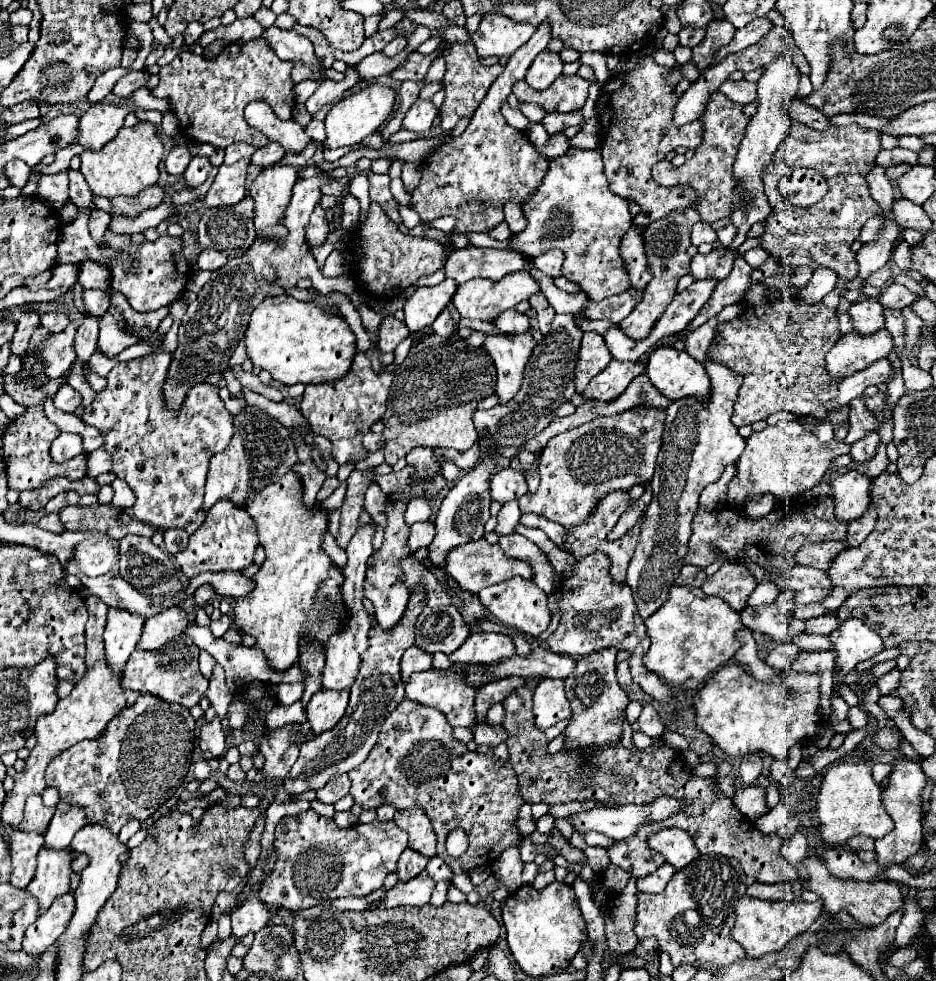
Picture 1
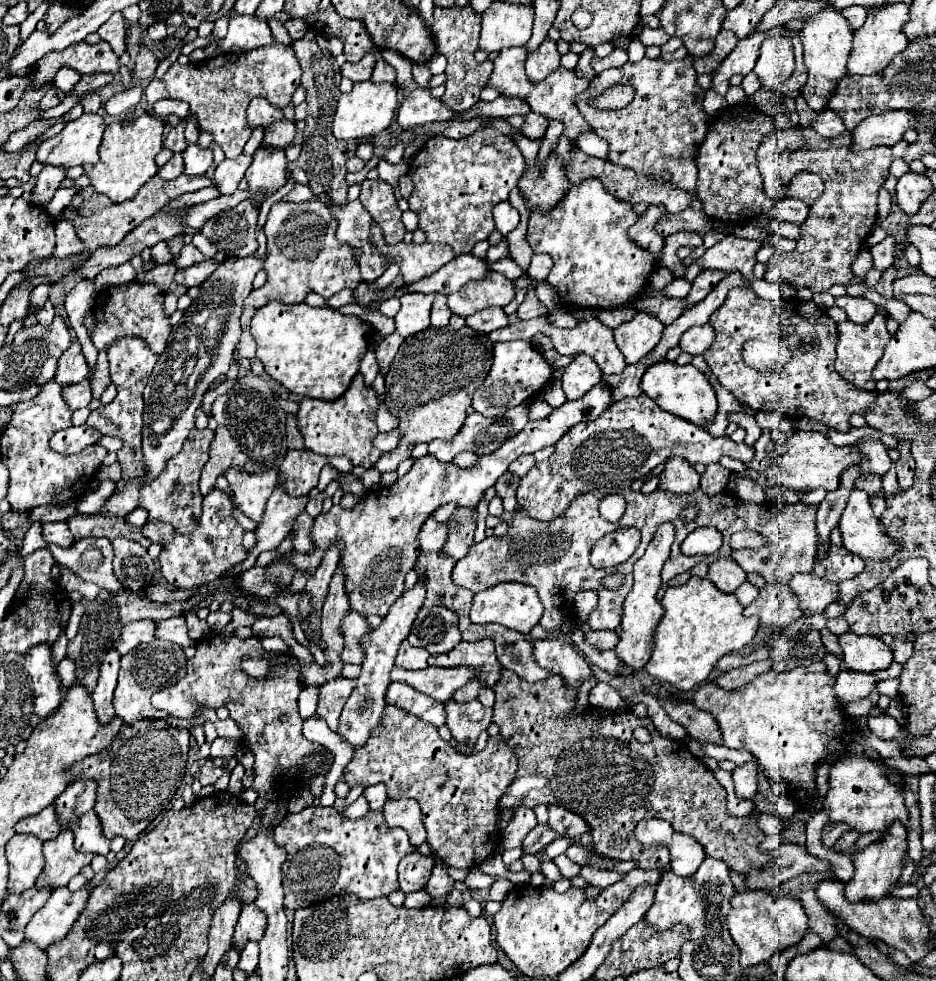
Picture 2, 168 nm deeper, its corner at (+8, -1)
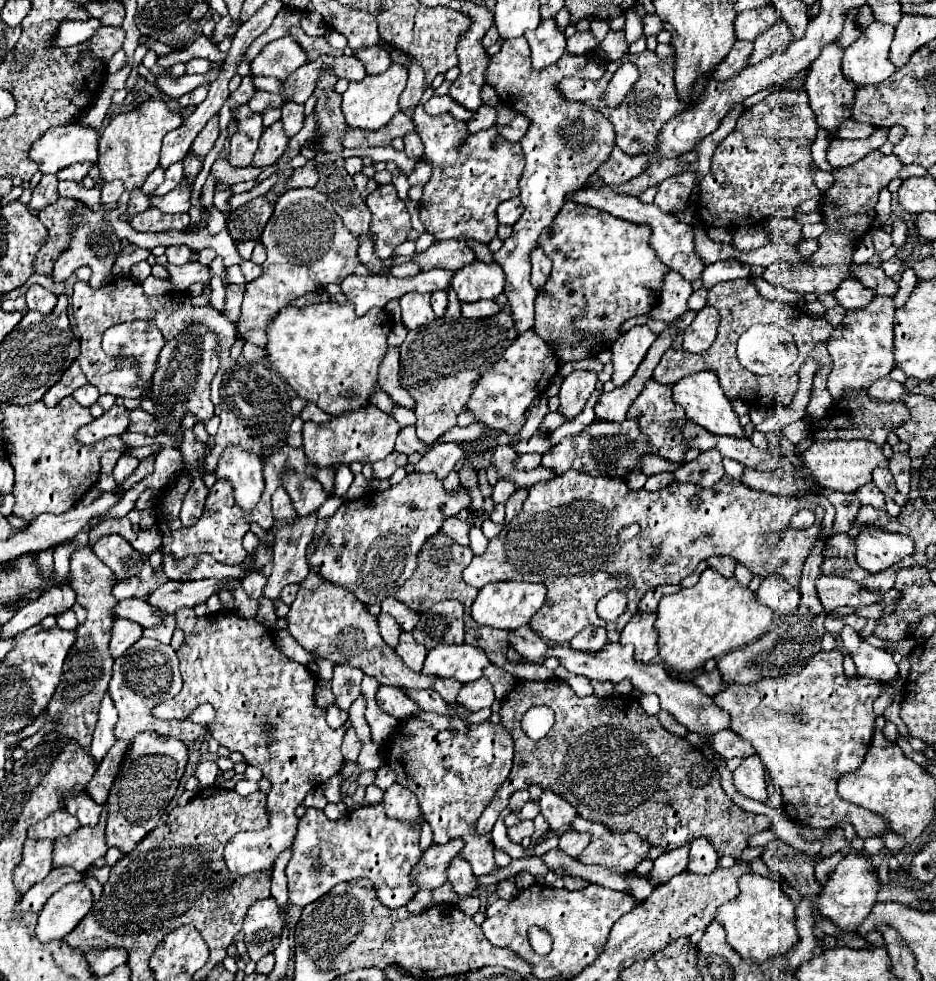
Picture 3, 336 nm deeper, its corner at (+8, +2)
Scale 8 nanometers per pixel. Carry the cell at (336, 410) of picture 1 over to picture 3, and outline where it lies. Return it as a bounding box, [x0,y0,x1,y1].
[303,404,399,468]

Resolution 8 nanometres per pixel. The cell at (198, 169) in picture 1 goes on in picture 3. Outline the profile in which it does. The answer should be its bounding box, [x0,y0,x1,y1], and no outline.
[189,116,219,158]

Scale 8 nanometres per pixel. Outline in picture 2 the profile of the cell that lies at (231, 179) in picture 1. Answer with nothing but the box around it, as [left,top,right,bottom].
[213,155,251,195]

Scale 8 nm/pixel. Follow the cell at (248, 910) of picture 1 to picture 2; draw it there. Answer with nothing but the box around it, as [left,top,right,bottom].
[233,903,267,951]

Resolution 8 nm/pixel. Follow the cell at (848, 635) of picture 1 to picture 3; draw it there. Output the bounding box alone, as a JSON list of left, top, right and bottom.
[841,626,897,682]

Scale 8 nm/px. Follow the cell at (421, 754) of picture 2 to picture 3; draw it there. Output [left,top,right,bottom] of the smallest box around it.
[383,718,513,874]

